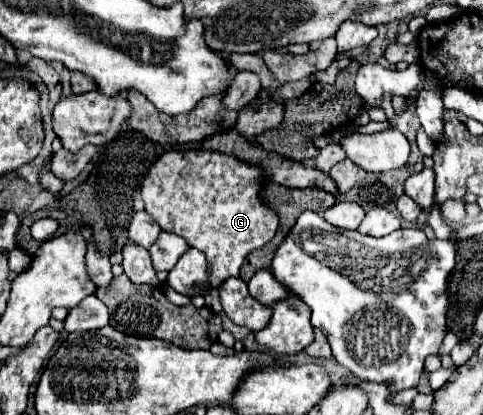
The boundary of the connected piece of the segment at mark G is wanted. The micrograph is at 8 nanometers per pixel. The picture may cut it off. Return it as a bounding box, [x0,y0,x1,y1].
[141,151,279,287]

